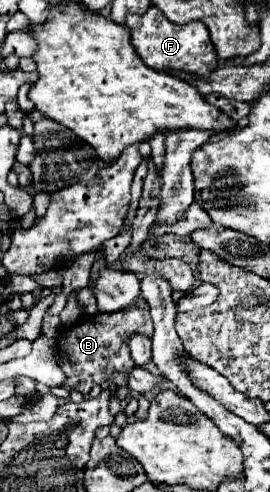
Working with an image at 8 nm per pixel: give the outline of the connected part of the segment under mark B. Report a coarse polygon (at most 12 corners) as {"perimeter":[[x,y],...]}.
{"perimeter":[[144,297],[58,331],[64,389],[112,381],[122,401],[130,335],[152,337]]}

